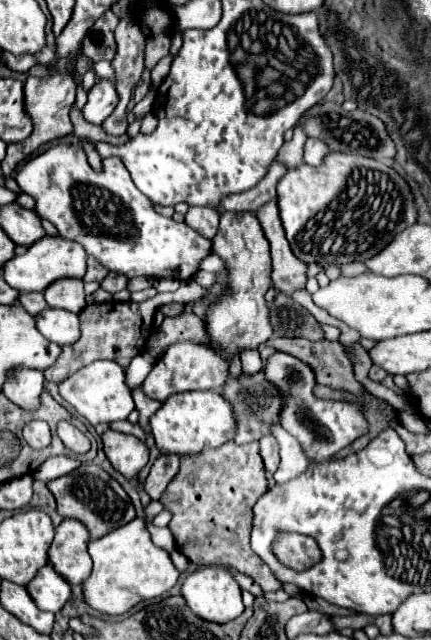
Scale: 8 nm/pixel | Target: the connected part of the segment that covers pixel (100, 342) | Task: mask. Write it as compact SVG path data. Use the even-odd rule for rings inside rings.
M157 294L155 298L139 302L139 304L131 302L131 300L129 302L109 300L109 302L95 302L95 304L85 306L85 310L81 310L81 314L79 314L81 338L75 344L63 348L57 362L45 370L45 380L63 382L71 374L75 374L79 368L83 368L95 360L101 360L101 358L113 360L113 362L121 364L123 368L127 368L129 362L133 360L133 356L143 352L145 342L153 332L155 310L167 302L169 302L167 294Z

